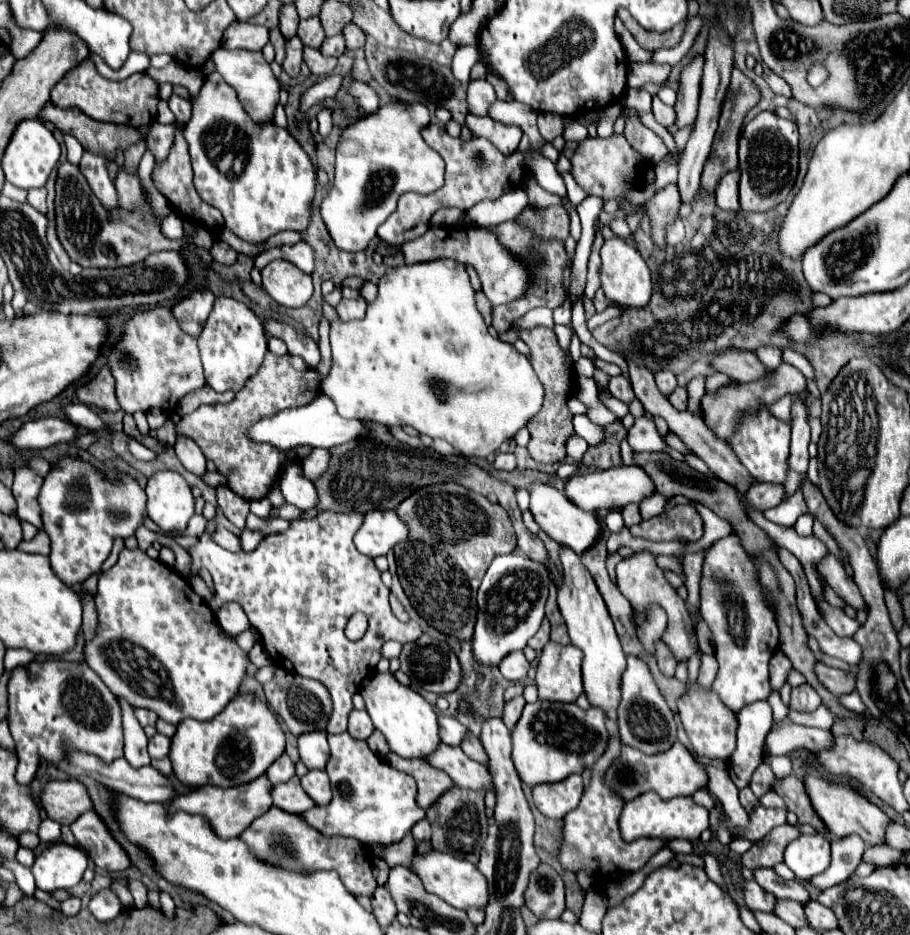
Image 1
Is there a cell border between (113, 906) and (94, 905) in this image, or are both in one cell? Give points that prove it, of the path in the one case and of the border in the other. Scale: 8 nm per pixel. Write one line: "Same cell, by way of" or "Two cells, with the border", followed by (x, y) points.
Same cell, by way of (101, 906)

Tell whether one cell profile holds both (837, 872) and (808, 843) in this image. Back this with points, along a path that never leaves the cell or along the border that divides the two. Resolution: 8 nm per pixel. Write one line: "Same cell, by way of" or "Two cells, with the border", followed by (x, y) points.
Two cells, with the border (808, 881), (809, 878), (822, 874), (831, 865), (832, 858), (830, 841)

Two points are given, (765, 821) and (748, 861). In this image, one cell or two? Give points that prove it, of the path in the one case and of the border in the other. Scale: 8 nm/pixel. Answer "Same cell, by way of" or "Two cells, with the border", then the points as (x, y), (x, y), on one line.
Two cells, with the border (754, 843), (762, 840), (773, 828), (788, 824)

